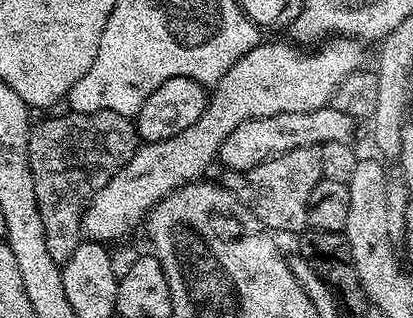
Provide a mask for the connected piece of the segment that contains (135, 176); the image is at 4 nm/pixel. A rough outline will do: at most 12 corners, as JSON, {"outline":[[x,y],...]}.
{"outline":[[360,41],[319,52],[261,42],[207,108],[133,158],[83,209],[82,235],[119,242],[204,179],[253,118],[328,107],[364,63]]}

